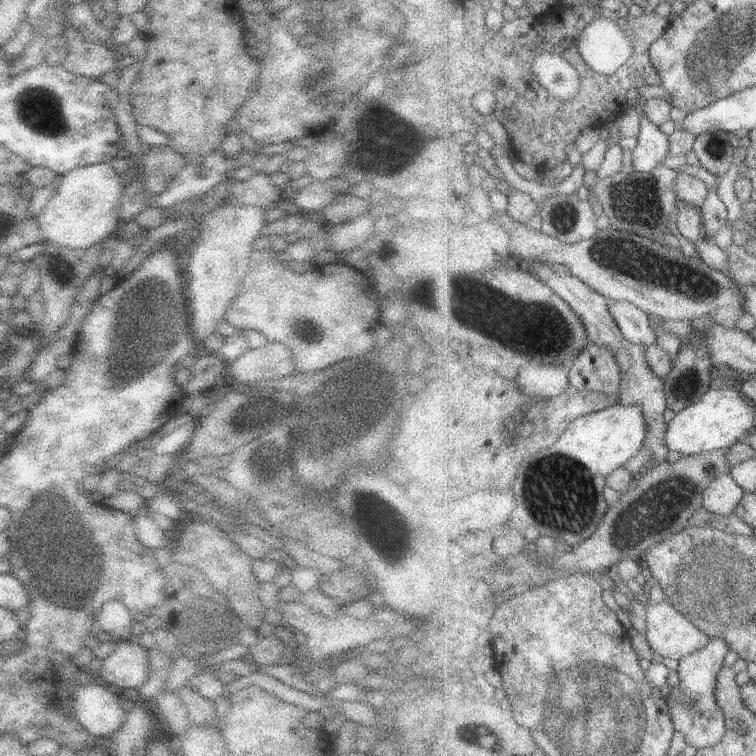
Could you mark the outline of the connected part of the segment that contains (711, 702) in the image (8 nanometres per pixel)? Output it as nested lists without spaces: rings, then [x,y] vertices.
[[[712,639],[708,646],[680,661],[678,672],[681,683],[674,687],[669,696],[671,715],[675,722],[675,729],[683,733],[688,745],[698,750],[704,747],[716,746],[728,732],[727,717],[717,699],[719,674],[726,666],[727,656],[731,653],[731,646],[727,640]]]

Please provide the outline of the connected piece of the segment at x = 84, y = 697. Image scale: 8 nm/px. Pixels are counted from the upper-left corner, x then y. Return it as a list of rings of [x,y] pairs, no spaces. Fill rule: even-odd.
[[[96,680],[74,688],[71,706],[79,723],[95,737],[113,737],[127,721],[128,713],[121,704],[121,696],[110,692]]]

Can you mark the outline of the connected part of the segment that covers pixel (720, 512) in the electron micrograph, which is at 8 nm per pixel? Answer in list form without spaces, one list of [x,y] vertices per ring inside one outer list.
[[[728,472],[720,478],[714,478],[705,488],[704,507],[720,517],[734,514],[747,493],[747,490],[736,482],[733,474]]]

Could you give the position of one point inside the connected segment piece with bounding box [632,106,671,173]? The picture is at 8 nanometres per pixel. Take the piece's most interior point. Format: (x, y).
(653, 146)

